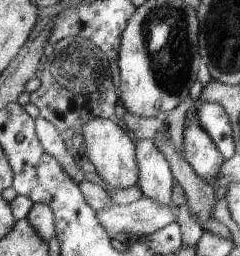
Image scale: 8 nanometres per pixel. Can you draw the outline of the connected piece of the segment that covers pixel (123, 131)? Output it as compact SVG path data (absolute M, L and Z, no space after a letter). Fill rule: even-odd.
M96 116L82 126L82 132L86 136L86 150L88 150L86 156L107 184L116 189L131 188L138 184L139 166L135 139L119 120Z

